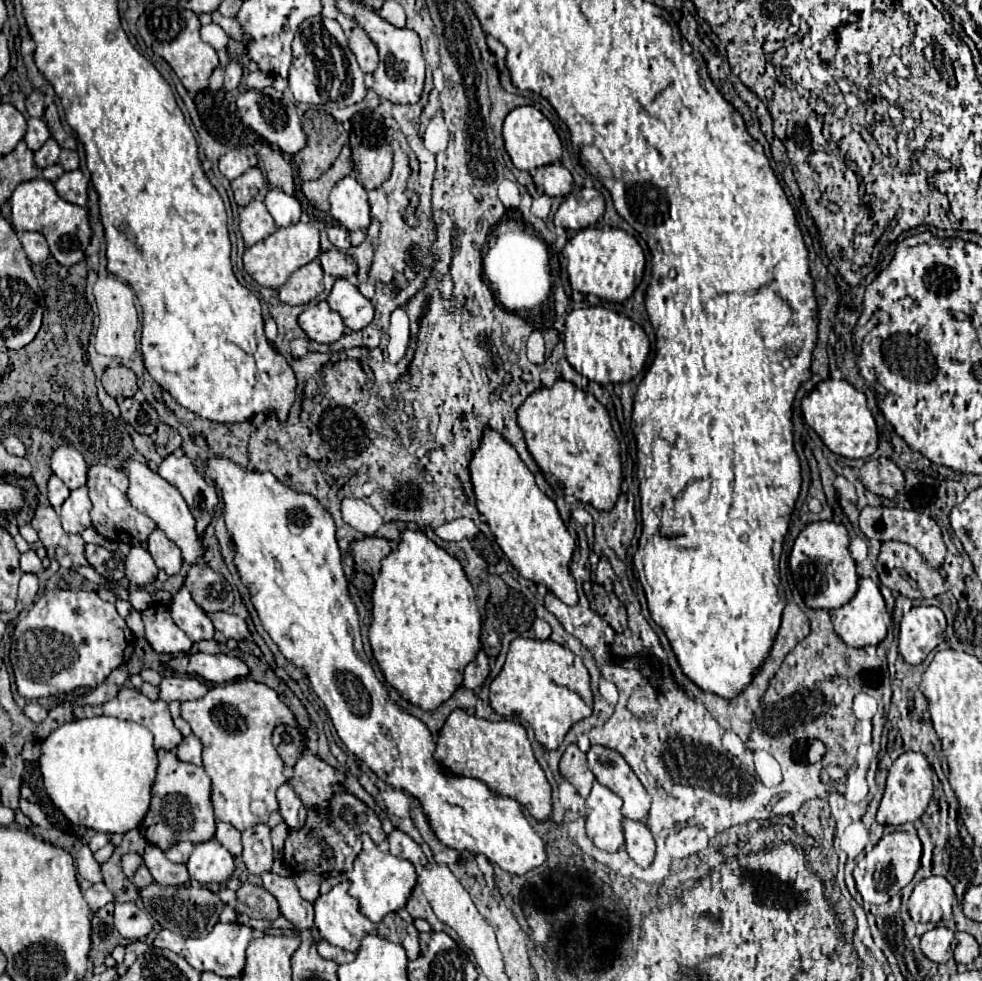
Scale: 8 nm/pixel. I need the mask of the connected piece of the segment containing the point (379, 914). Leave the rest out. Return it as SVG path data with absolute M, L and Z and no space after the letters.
M362 834L360 840L362 840L362 850L354 862L352 872L346 874L346 880L350 882L348 892L360 902L360 912L378 924L388 912L396 912L406 906L416 886L416 872L412 862L396 858L390 852L382 850L378 844L372 842L368 834Z

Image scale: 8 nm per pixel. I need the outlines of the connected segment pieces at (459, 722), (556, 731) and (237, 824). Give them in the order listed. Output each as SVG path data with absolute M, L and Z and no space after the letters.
M456 708L438 734L436 760L452 774L484 780L498 794L518 800L538 822L548 820L552 814L552 788L532 752L526 728L518 722L492 722Z
M516 638L510 644L500 674L490 682L490 706L502 716L518 716L526 720L540 744L554 750L562 744L566 732L578 720L592 714L590 674L582 658L554 640Z
M236 680L208 690L200 700L182 704L182 718L192 726L192 732L202 740L204 770L212 780L212 808L216 820L232 824L236 830L252 828L260 822L250 812L252 800L264 800L268 812L278 810L276 790L286 782L284 762L272 746L272 730L278 724L296 724L294 714L266 684L254 680Z

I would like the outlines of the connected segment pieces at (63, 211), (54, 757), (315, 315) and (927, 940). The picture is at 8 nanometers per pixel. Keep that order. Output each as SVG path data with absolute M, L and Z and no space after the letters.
M34 178L34 180L18 184L10 198L10 206L12 206L14 230L18 234L28 232L28 230L44 234L44 238L50 246L50 254L56 258L56 262L60 262L62 266L74 266L84 258L84 252L92 238L88 214L82 206L62 200L56 194L56 188L52 182L48 182L44 178Z
M96 716L56 728L42 742L40 772L50 800L72 824L106 834L126 834L138 828L148 812L156 762L152 734L144 726Z
M316 302L314 306L308 306L298 316L298 324L308 334L310 340L316 340L320 344L332 344L340 340L346 332L340 314L336 314L328 306L328 302Z
M940 926L922 936L922 952L926 958L930 958L936 964L944 964L952 958L952 952L956 948L956 936L952 930Z

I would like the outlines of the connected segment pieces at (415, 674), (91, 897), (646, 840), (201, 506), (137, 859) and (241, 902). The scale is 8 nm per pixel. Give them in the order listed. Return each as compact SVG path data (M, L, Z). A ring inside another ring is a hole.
M402 530L398 546L382 558L382 570L372 590L372 624L368 638L386 682L422 710L438 708L456 692L456 686L462 684L464 666L476 658L476 650L480 650L480 628L482 618L476 606L476 594L462 564L436 546L424 532Z
M100 882L100 884L92 884L92 888L88 888L88 890L84 892L84 898L86 898L90 910L96 912L96 910L100 910L102 906L106 906L108 902L112 902L112 892Z
M628 818L622 820L622 826L624 826L624 836L626 836L626 852L640 868L648 868L656 854L652 832L648 830L644 822L628 820Z
M186 454L166 456L158 468L158 474L180 490L192 516L196 518L196 532L204 534L218 506L216 488L208 484L202 474L198 474L194 462Z
M126 854L122 856L122 870L128 878L134 876L134 872L142 866L142 856L140 854Z
M244 882L236 894L238 894L238 910L244 912L246 916L262 918L270 922L280 916L278 902L268 890Z

